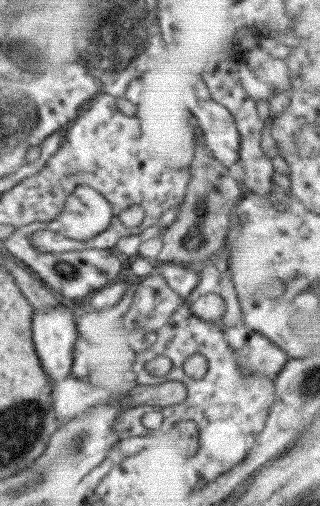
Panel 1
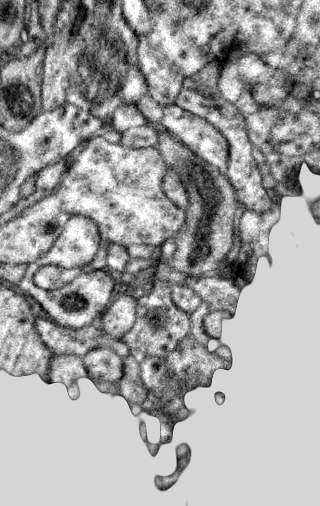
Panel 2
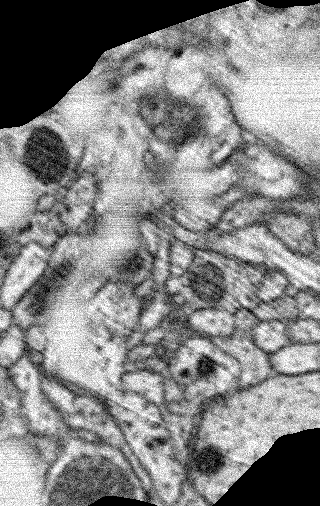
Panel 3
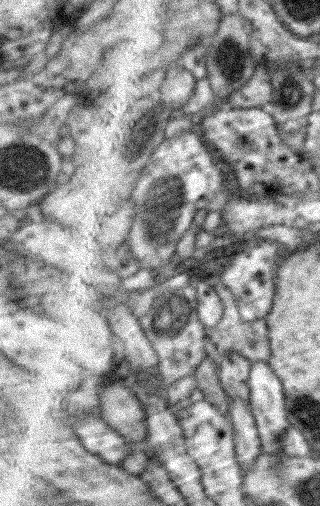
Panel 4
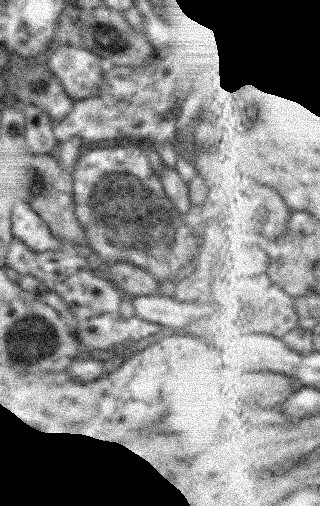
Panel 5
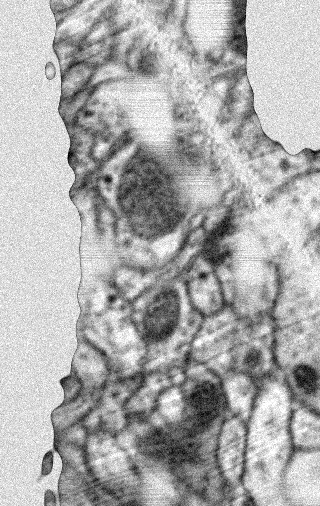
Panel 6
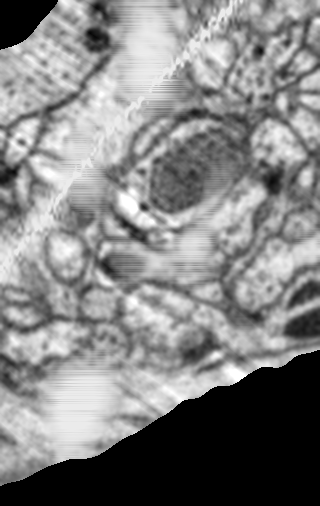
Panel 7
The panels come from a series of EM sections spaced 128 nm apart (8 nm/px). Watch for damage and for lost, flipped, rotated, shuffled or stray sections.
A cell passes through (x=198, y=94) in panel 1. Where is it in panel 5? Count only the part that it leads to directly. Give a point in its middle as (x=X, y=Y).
(x=28, y=228)

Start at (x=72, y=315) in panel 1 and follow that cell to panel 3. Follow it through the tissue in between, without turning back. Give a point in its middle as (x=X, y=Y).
(x=299, y=358)

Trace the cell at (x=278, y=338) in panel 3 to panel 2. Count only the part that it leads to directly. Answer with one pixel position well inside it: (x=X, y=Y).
(x=105, y=364)

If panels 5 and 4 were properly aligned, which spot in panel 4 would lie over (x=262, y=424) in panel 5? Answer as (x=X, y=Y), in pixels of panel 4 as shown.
(x=68, y=437)

